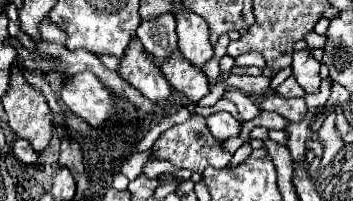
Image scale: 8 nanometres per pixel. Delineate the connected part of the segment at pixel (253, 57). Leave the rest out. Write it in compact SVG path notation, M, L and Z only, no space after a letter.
M247 52L241 54L235 58L236 66L256 66L260 69L264 69L266 66L265 60L259 52Z

